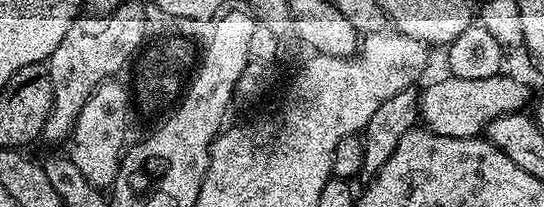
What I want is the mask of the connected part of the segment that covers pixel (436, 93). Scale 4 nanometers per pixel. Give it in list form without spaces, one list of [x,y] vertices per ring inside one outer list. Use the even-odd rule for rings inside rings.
[[[509,73],[494,77],[481,77],[478,81],[466,81],[453,75],[432,83],[420,91],[420,119],[427,130],[442,137],[477,138],[490,121],[499,115],[510,115],[525,110],[528,103],[528,87]]]

